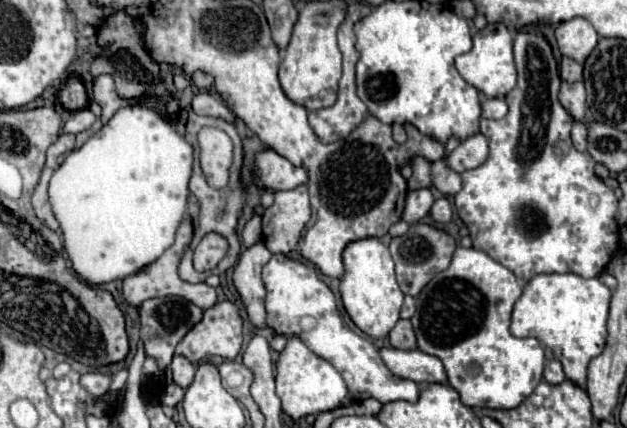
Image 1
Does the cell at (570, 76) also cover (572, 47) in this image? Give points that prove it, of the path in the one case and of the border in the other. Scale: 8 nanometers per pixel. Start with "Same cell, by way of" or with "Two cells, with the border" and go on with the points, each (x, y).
Two cells, with the border (563, 56), (574, 59), (577, 63), (583, 65)

